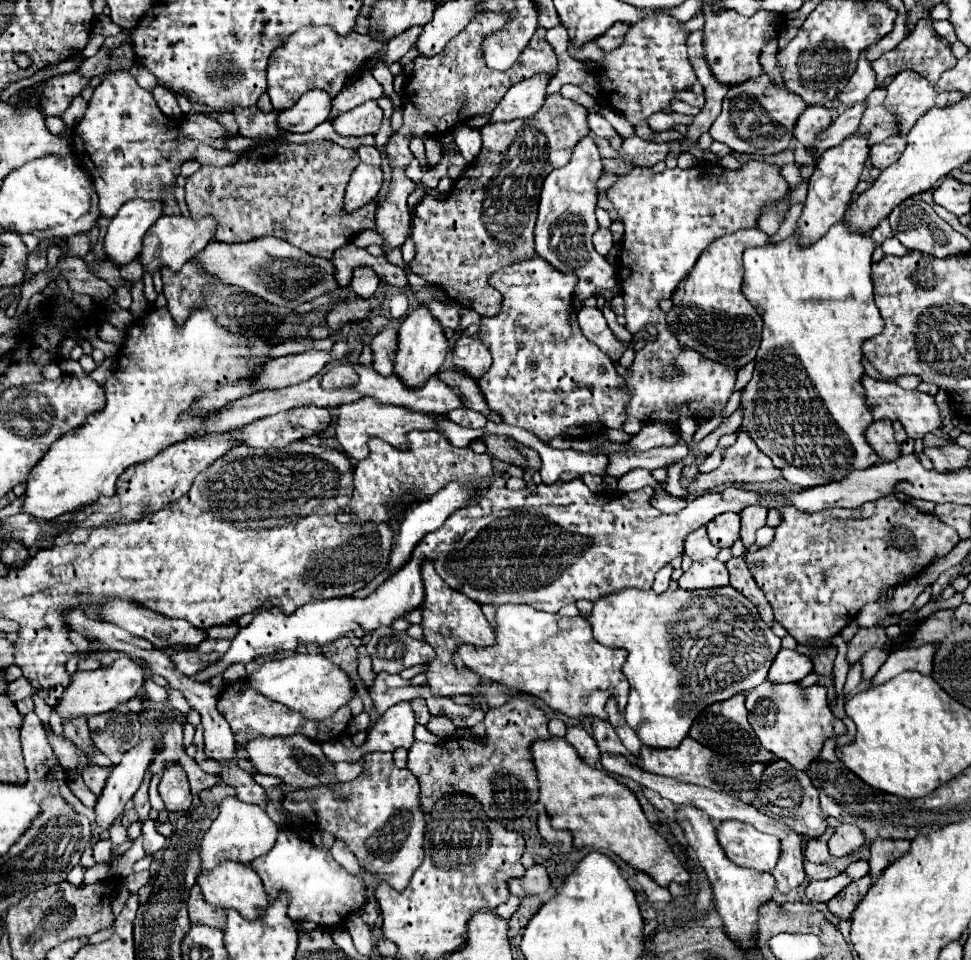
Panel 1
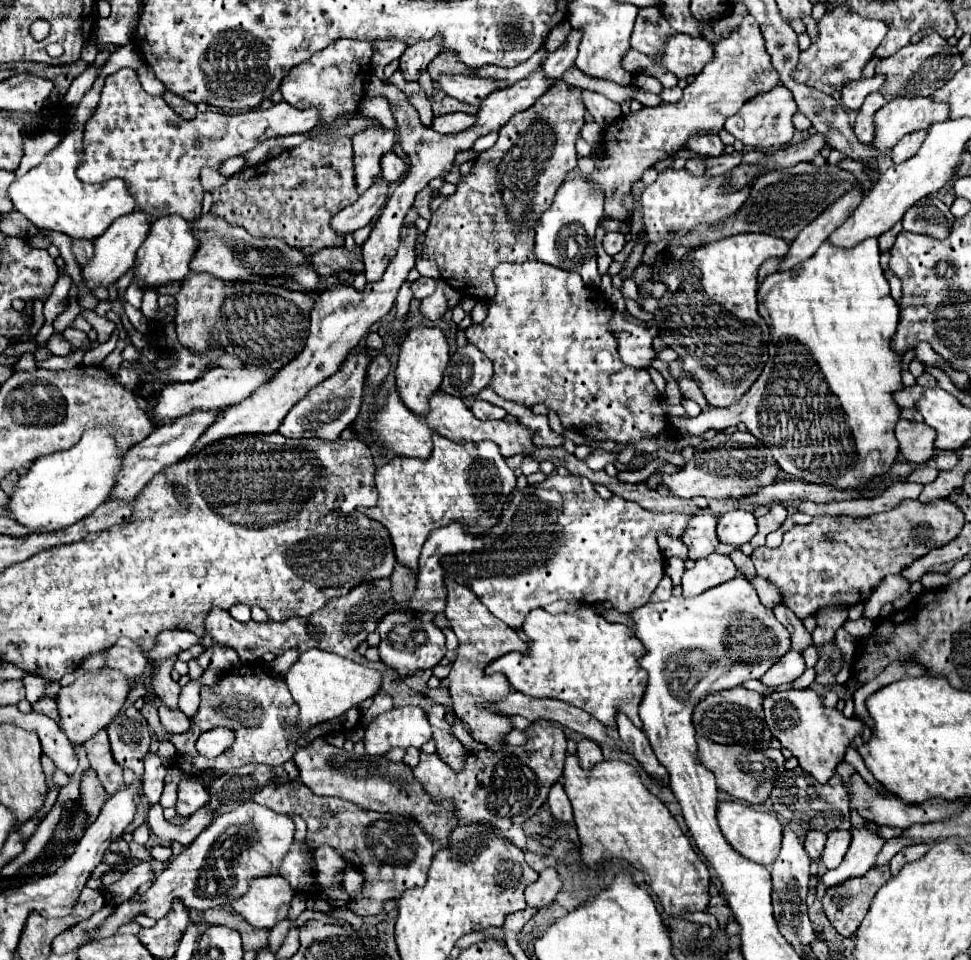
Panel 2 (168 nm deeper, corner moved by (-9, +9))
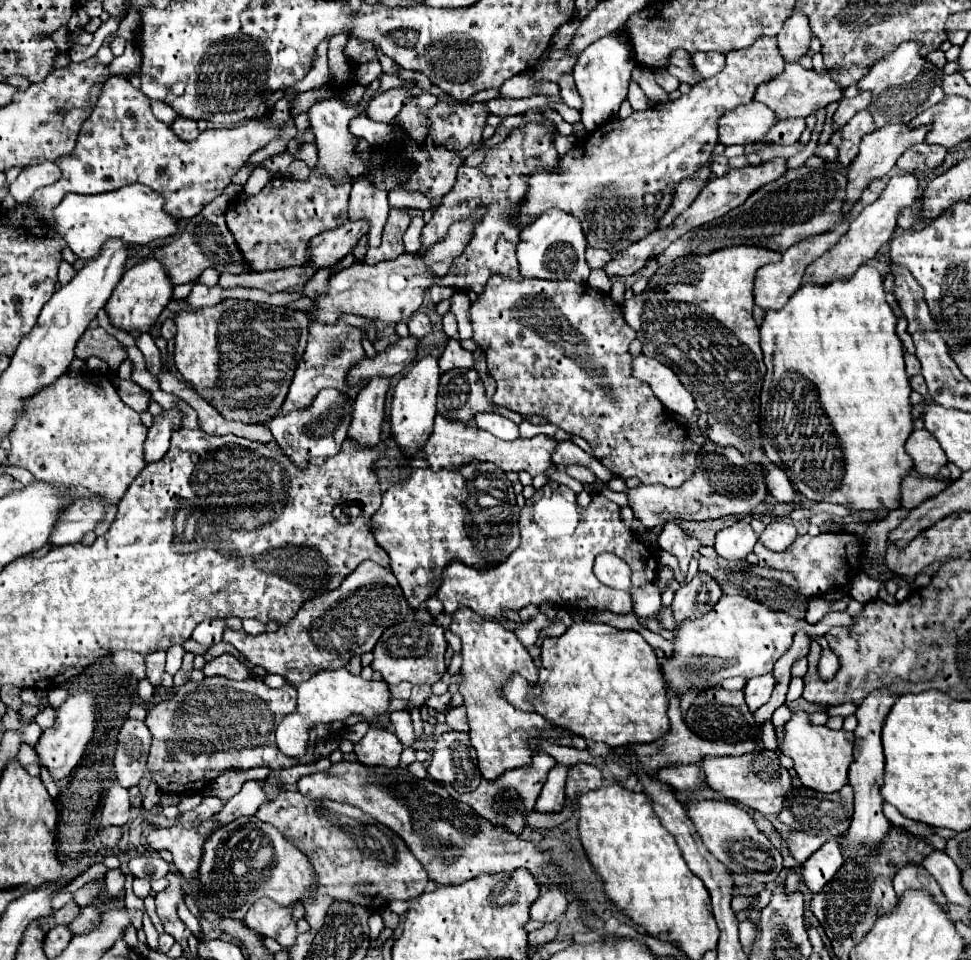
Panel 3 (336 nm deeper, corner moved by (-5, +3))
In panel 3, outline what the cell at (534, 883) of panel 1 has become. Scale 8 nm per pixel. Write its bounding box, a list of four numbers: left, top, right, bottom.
[530,889,566,921]

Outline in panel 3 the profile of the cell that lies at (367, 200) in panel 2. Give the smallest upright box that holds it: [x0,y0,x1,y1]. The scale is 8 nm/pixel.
[310,219,370,269]

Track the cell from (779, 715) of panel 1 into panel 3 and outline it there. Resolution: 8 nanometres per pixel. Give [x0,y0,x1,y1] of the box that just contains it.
[776,711,854,793]

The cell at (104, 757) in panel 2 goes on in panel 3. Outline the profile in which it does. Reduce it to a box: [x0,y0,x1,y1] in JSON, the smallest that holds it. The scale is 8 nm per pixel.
[102,783,130,825]

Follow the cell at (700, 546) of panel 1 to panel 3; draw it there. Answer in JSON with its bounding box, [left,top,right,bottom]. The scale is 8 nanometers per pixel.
[658,522,702,576]

